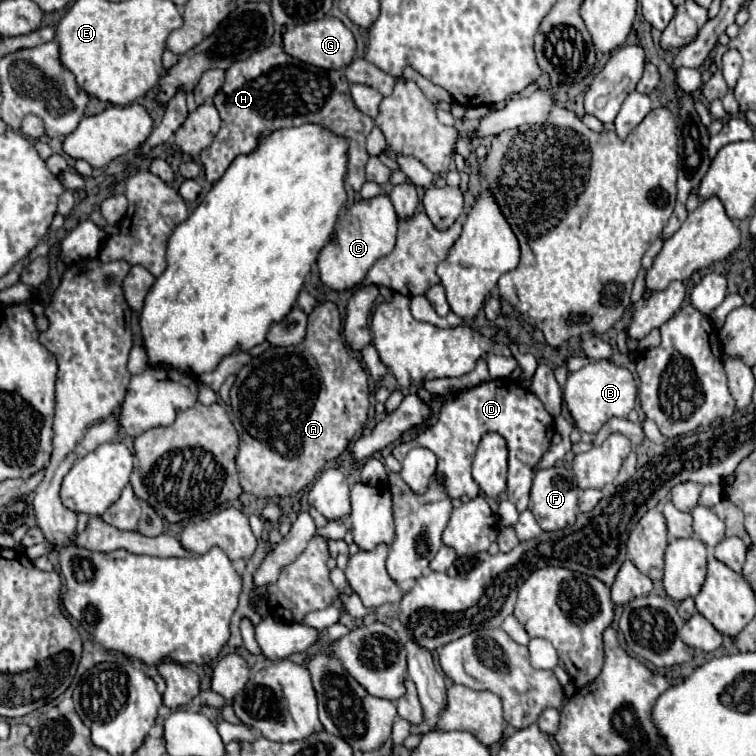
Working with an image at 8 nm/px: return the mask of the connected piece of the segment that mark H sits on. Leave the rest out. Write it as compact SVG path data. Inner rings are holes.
M268 45L256 53L252 53L244 61L232 63L226 69L226 81L222 89L214 95L214 107L220 113L222 125L216 133L212 145L200 153L200 161L204 165L206 179L210 183L218 181L236 155L250 153L256 149L260 135L270 133L282 127L296 127L304 123L318 123L322 127L332 129L338 135L350 139L350 159L348 159L348 175L346 183L352 185L354 191L360 191L366 183L364 167L368 163L366 137L374 127L374 121L364 115L350 97L350 83L344 79L342 71L320 69L306 65L292 55L284 53L280 45Z

